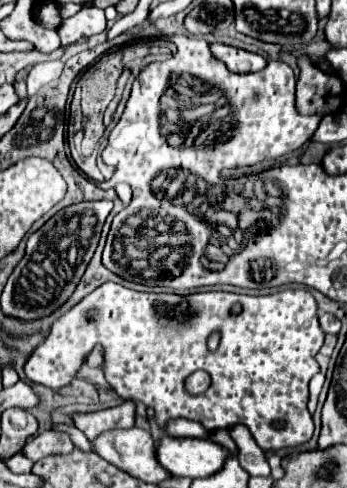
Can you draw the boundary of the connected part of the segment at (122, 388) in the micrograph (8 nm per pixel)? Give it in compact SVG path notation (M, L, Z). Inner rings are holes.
M103 283L51 325L51 333L47 333L45 341L31 353L29 361L25 363L25 373L33 383L49 387L51 391L59 391L77 377L77 371L81 369L88 354L97 343L101 343L105 347L107 383L119 397L141 401L147 407L153 407L159 429L165 429L169 419L179 417L199 421L207 433L243 423L249 427L253 439L263 451L277 451L283 447L303 445L313 437L315 427L313 417L307 411L307 385L309 379L319 373L315 355L319 353L323 339L325 333L319 327L317 303L305 289L285 289L265 297L221 291L175 295L139 293L119 283ZM233 303L243 305L243 311L239 315L229 313ZM213 331L221 331L221 345L215 353L207 349L207 337ZM197 369L203 369L211 375L211 385L205 393L191 395L181 389L181 383ZM277 421L283 421L285 425L277 429L273 425Z

